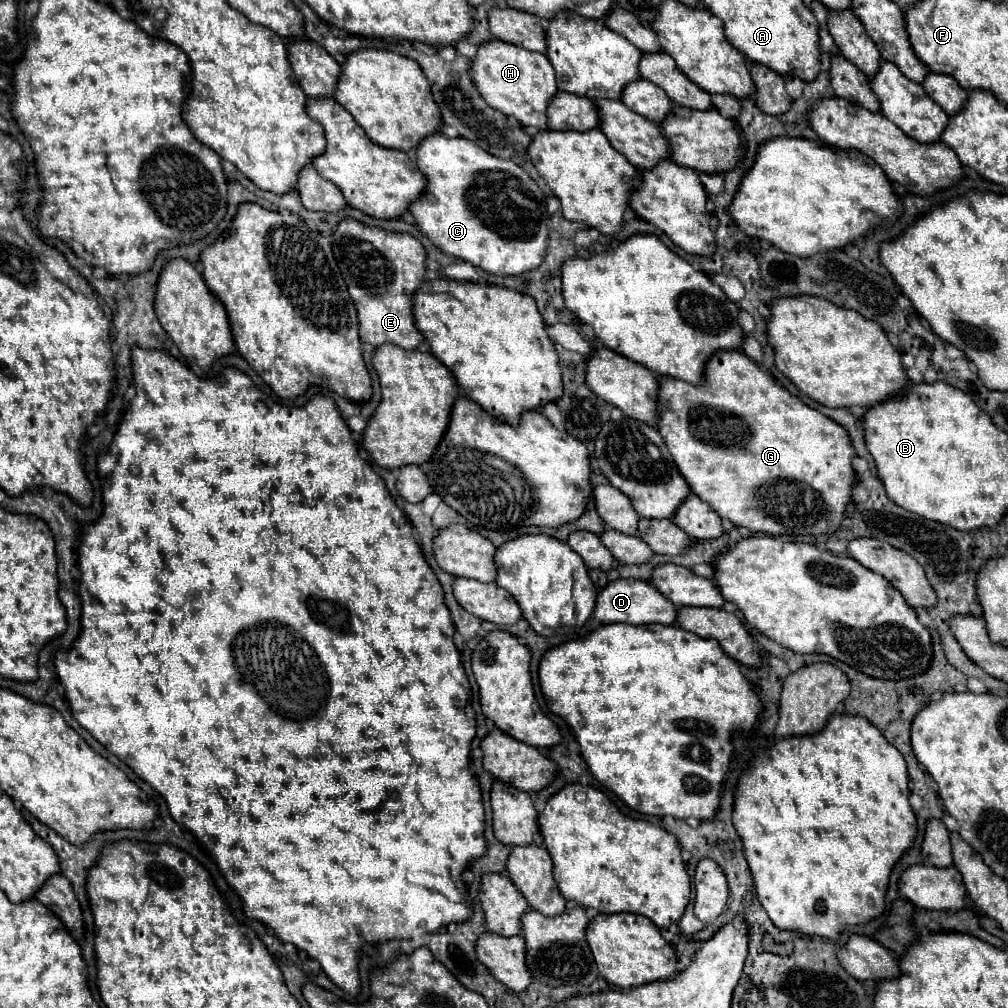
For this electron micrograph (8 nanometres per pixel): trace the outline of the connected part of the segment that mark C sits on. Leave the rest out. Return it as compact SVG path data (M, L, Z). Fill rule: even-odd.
M434 133L434 135L428 135L424 137L418 147L416 147L416 165L420 169L420 173L426 177L426 189L422 193L422 197L418 197L410 207L410 215L414 217L414 223L418 225L418 229L446 255L450 257L458 257L458 259L464 259L468 263L472 263L474 267L480 267L488 273L494 273L494 275L520 275L520 273L526 273L530 269L536 269L540 263L542 263L542 257L544 257L544 251L546 251L546 243L548 243L548 227L546 227L546 221L548 221L548 213L546 213L546 205L544 205L544 193L542 189L528 177L528 173L518 167L514 161L506 161L506 159L498 159L490 153L486 153L484 149L480 149L476 143L468 141L468 139L462 139L462 137L452 137L448 139L446 135L442 133Z

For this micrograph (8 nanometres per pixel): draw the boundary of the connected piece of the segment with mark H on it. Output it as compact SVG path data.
M490 39L478 47L478 53L470 61L470 77L492 109L518 119L522 125L546 129L546 105L558 89L554 69L548 65L544 53L526 51L512 43Z

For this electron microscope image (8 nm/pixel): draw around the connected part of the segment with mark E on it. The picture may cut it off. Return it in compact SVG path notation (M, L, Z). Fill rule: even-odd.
M348 217L332 233L332 253L358 311L360 339L372 347L392 343L404 349L416 349L424 337L414 325L410 295L426 281L426 253L422 243L412 235L370 227Z

